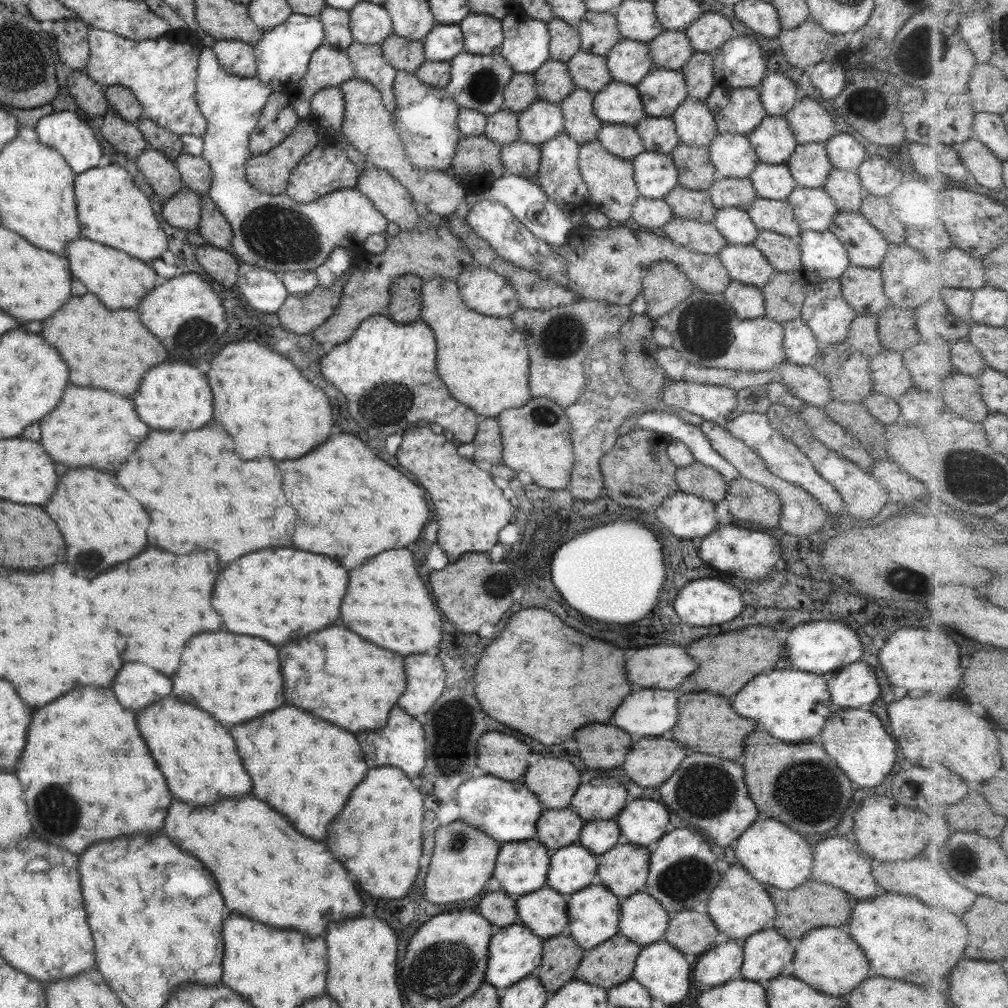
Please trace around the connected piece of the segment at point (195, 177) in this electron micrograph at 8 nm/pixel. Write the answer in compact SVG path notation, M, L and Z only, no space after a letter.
M181 153L173 162L181 176L183 186L202 196L207 194L212 181L212 172L203 158Z

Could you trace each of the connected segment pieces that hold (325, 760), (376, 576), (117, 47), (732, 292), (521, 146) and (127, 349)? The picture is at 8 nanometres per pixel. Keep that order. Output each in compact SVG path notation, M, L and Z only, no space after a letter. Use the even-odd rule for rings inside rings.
M281 706L257 720L233 726L229 730L237 754L251 774L251 794L283 814L297 832L313 840L327 836L327 824L341 812L351 790L363 780L367 766L357 740L323 720L317 720L299 708Z
M405 548L381 552L367 560L361 568L349 572L345 600L339 610L339 620L345 628L355 632L357 636L369 640L371 644L391 650L399 656L423 654L429 648L437 646L441 640L441 616L433 608L433 600L427 588L417 578L417 570L413 566L411 552ZM371 592L373 606L397 606L397 608L371 608Z
M87 26L87 42L89 42L89 59L84 73L104 88L119 85L128 88L143 110L143 115L151 119L157 126L169 132L191 136L203 136L206 122L195 104L195 82L197 58L204 47L196 32L191 30L169 30L163 37L155 40L129 40L114 32Z
M729 281L722 296L738 320L764 317L764 299L756 287L741 284L741 281Z
M515 140L502 145L499 158L505 173L511 173L521 178L528 179L537 174L540 161L539 146Z
M93 294L69 298L53 316L43 320L41 336L53 344L67 362L69 382L85 388L101 388L119 396L131 396L141 376L167 358L165 348L139 322L133 310L107 310Z

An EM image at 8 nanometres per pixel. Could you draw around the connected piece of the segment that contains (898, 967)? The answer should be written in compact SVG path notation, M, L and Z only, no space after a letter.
M883 894L855 904L851 922L849 926L845 924L844 930L863 950L871 974L911 984L933 978L941 980L963 958L971 936L961 916L945 908L927 908L917 898L899 894Z

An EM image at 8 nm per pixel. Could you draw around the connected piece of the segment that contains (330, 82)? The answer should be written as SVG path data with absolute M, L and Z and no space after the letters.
M327 44L319 45L311 53L307 72L288 93L296 115L308 119L311 98L315 93L323 88L337 87L353 77L353 65L345 52Z

